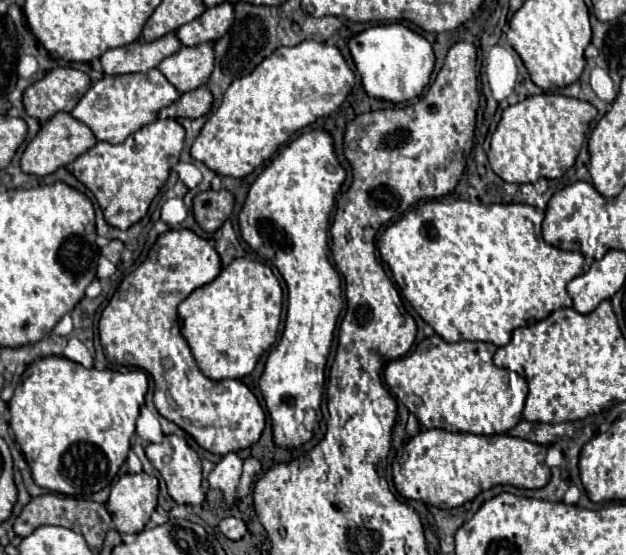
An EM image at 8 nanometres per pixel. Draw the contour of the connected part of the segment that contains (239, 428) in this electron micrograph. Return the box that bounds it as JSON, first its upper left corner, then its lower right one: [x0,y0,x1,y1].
[100,230,266,454]

